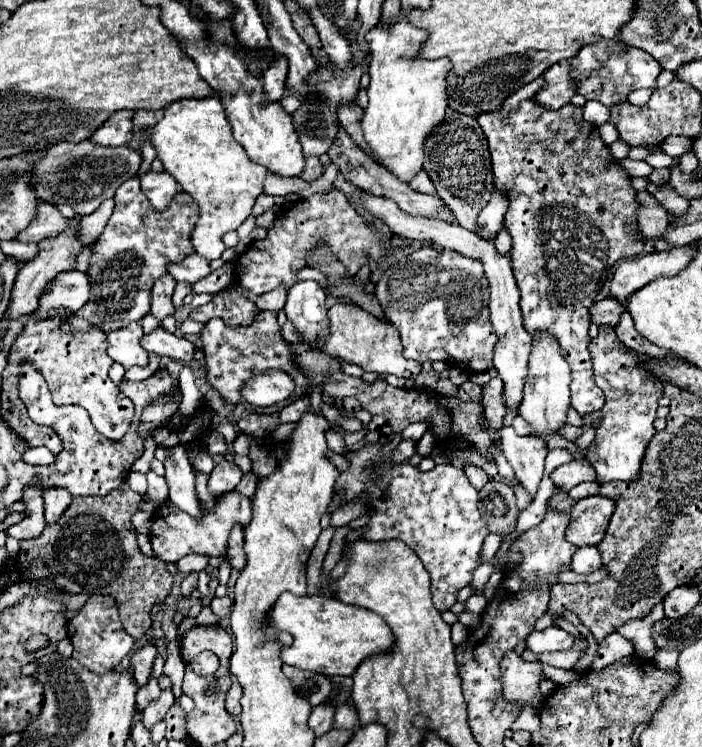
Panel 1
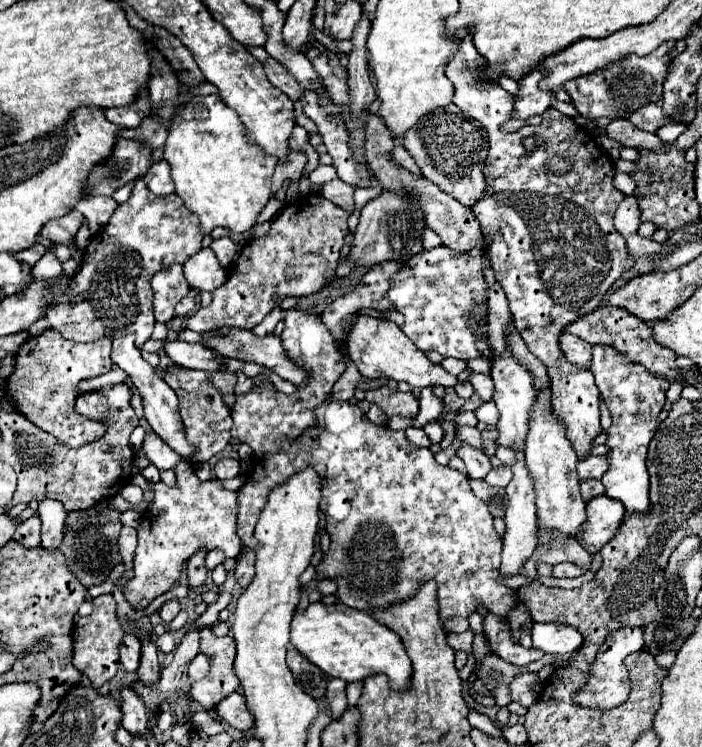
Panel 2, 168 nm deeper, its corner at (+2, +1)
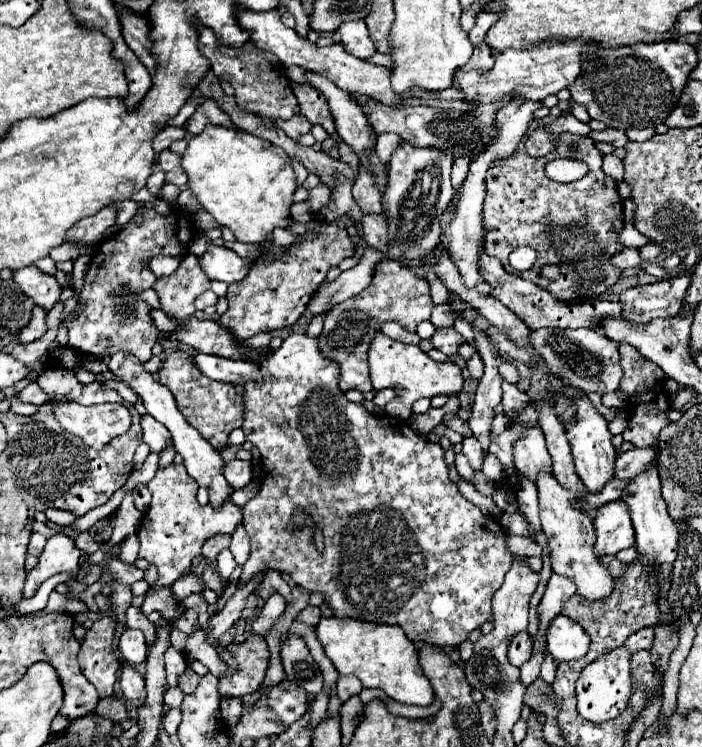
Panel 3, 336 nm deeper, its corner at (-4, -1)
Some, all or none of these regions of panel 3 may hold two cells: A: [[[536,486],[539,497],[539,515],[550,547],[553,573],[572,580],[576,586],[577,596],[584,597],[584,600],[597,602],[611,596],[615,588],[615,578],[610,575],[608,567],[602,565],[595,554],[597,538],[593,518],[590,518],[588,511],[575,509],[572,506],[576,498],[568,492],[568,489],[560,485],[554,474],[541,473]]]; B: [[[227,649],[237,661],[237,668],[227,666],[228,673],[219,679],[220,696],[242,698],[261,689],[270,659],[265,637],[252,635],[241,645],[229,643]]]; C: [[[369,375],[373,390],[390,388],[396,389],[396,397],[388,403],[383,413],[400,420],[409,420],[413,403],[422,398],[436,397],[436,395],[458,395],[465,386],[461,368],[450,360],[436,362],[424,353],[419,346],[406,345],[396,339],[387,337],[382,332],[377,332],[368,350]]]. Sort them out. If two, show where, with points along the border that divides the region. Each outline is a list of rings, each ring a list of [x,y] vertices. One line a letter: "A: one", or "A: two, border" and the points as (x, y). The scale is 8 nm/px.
A: one
B: one
C: one

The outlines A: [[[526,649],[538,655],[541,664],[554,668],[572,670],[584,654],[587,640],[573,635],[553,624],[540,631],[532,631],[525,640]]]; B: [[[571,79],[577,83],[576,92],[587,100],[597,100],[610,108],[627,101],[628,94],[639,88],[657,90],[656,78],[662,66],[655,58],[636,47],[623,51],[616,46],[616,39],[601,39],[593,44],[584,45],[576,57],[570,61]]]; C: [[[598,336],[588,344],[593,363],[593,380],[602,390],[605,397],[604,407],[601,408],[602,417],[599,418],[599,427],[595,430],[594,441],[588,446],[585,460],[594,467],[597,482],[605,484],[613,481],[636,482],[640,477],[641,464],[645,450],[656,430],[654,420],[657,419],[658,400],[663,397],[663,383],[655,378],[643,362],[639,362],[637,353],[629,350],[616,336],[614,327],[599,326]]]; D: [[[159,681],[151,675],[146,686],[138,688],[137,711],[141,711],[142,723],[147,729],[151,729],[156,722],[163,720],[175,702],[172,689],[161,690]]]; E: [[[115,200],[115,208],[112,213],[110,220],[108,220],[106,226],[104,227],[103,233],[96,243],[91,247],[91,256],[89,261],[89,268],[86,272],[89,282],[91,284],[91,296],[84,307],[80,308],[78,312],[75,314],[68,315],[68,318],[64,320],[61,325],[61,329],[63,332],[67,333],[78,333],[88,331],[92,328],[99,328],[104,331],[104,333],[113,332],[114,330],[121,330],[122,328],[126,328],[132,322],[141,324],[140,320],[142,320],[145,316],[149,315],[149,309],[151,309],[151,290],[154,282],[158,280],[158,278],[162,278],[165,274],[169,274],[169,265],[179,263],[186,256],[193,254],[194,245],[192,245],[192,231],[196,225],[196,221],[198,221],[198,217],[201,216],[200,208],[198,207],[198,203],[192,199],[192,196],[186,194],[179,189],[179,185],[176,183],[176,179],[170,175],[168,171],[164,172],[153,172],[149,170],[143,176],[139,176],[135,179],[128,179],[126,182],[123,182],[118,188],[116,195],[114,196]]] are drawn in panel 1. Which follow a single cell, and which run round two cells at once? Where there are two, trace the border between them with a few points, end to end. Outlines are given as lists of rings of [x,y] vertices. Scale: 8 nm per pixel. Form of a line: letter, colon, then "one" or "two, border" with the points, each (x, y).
A: two, border (575, 639), (568, 649), (546, 651), (538, 655)
B: one
C: one
D: two, border (162, 690), (152, 700), (143, 711)
E: two, border (138, 178), (143, 194), (154, 207), (161, 210), (179, 189)

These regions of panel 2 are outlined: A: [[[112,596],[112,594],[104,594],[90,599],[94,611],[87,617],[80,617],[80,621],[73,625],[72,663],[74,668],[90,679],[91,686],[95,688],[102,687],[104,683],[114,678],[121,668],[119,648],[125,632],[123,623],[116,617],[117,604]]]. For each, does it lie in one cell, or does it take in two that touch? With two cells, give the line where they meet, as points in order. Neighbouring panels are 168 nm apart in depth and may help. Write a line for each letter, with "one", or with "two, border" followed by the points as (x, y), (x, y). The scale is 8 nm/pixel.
A: one

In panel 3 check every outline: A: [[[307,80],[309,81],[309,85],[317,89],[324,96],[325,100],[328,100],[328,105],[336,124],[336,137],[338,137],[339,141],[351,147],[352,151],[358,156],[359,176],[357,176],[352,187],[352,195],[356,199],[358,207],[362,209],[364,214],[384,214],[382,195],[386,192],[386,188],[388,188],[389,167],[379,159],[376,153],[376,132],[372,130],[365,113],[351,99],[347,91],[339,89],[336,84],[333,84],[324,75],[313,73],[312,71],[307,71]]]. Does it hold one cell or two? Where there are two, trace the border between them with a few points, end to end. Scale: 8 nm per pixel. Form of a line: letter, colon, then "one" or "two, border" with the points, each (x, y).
A: two, border (359, 164), (372, 175), (376, 187), (382, 194)

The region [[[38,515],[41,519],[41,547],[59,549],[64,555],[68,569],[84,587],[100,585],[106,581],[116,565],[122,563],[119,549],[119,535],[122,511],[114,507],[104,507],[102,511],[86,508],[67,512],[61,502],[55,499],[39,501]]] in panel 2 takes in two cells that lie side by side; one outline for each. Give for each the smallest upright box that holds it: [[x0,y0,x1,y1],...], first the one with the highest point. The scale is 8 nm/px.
[[38,499,66,550],[59,506,123,588]]

